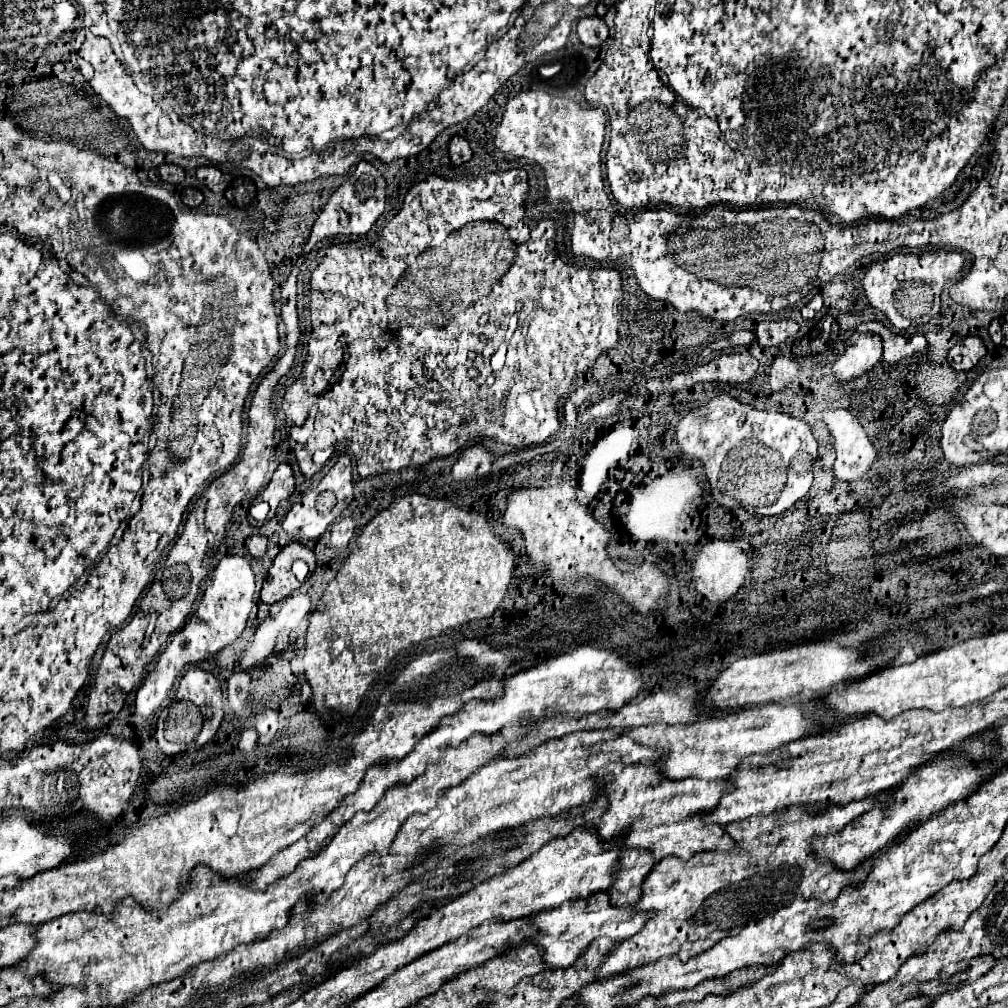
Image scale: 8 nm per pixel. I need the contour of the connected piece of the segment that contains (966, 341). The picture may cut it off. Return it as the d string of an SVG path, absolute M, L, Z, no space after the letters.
M964 337L950 349L948 363L954 371L970 371L984 355L986 347L980 337Z

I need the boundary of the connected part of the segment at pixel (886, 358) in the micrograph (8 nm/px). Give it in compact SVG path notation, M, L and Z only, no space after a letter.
M872 321L872 323L862 323L858 327L858 331L862 333L878 333L882 337L884 343L884 355L882 355L882 363L892 365L892 363L900 363L900 359L906 359L913 354L922 351L927 345L924 335L898 335L894 331L890 331L884 323L880 321Z

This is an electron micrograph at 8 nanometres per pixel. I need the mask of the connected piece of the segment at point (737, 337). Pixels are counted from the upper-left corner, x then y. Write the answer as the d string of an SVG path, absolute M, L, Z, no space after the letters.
M741 330L738 333L733 333L729 339L732 346L746 347L756 339L756 335L752 331Z

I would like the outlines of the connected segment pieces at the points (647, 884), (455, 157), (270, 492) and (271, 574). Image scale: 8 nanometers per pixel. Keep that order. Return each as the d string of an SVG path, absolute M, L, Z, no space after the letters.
M884 791L880 795L874 795L874 797L856 801L856 803L848 803L846 807L830 807L820 815L812 815L808 811L804 813L802 807L786 807L780 813L772 813L768 817L756 817L756 819L728 823L724 829L728 835L734 835L734 849L730 849L730 851L700 851L700 853L694 853L692 859L688 859L688 861L680 861L678 857L664 857L662 861L658 861L652 867L652 871L644 879L640 899L632 905L638 911L652 913L652 917L646 921L642 931L638 931L632 939L618 943L614 947L614 951L606 953L606 957L598 969L598 979L620 975L626 969L648 965L660 957L670 957L674 953L678 955L682 951L680 947L684 943L692 943L694 953L698 955L700 951L706 951L708 947L716 945L726 935L736 935L736 931L746 927L750 923L750 919L762 917L762 915L768 917L768 915L774 915L778 909L792 905L792 901L798 895L804 899L824 901L824 899L836 899L836 895L848 885L858 885L860 879L864 879L866 873L870 871L870 861L848 873L842 873L832 865L818 865L810 851L810 835L828 835L828 833L840 831L840 827L844 827L848 823L848 819L862 815L876 801L878 803L880 803L880 799L884 801L886 795L890 795L890 793Z
M452 137L450 141L450 161L454 165L468 163L472 159L472 149L464 137Z
M282 463L276 471L274 471L274 475L272 475L272 479L270 479L270 483L268 483L268 487L262 491L262 493L253 500L253 504L266 501L266 503L270 503L270 512L267 516L267 519L272 519L274 515L276 515L276 509L278 509L278 503L282 501L282 499L286 499L286 497L290 497L290 493L294 491L294 477L292 477L292 469L290 469L290 465L286 465L286 463Z
M290 543L276 555L276 559L268 571L268 577L262 585L262 603L268 603L268 605L276 603L300 587L300 583L296 581L292 569L290 569L292 563L300 557L314 557L314 553L306 547L302 547L300 543Z

